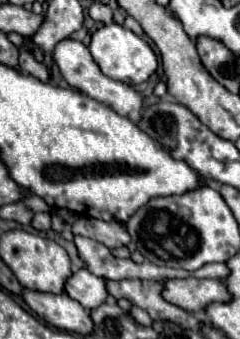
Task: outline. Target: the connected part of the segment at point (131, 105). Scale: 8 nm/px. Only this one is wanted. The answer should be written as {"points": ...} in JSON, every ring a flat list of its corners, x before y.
{"points":[[63,39,63,41,53,49,53,57,55,57,55,63,57,63,59,69,61,69,61,75,65,77,65,81,67,81,73,89,77,89,77,91,89,95,91,99,95,99,95,101,99,101,99,103,115,109,119,115,129,117,129,119,135,121,135,123,139,121,139,117,141,117,141,107,143,107,143,97,141,97,131,85,125,85,125,83,121,83,121,81,113,81,113,79,109,79,107,75,103,75,101,69,99,69,99,65,97,65,95,59,91,57,91,51,89,51,81,41]]}

